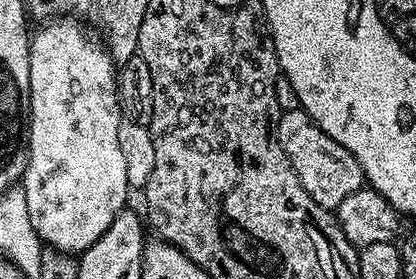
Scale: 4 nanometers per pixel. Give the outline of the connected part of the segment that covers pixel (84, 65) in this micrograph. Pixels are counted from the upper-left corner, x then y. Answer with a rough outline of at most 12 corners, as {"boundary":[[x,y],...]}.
{"boundary":[[31,37],[29,223],[82,255],[128,204],[116,62]]}

